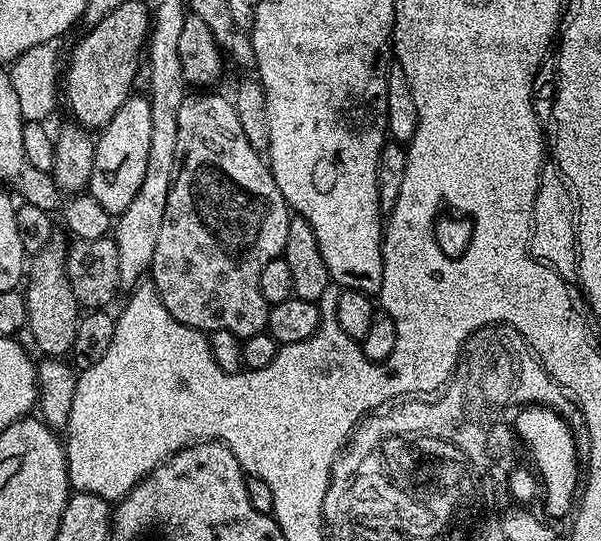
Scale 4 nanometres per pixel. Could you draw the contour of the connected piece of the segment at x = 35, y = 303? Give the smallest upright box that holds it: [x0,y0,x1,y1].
[25,231,81,359]

